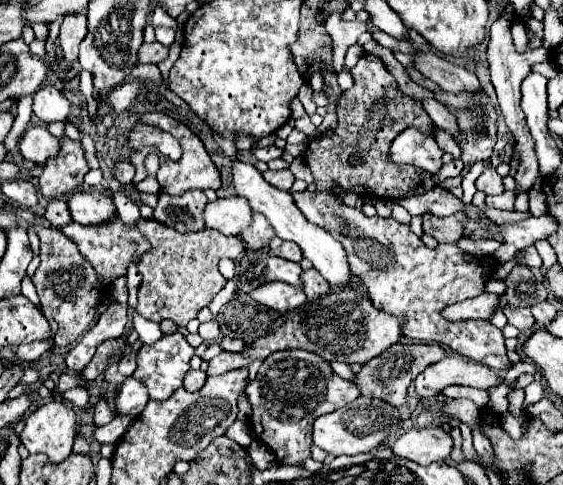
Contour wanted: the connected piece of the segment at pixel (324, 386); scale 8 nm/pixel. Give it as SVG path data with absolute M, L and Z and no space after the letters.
M284 350L284 352L272 354L272 358L266 358L262 362L256 380L248 384L246 394L254 408L252 428L254 428L256 436L276 454L278 464L292 464L296 468L302 468L302 462L306 458L310 458L312 422L322 414L328 414L332 410L338 410L338 408L354 402L360 396L360 390L354 382L344 380L338 374L334 374L334 370L330 368L330 362L326 362L324 358L320 358L312 352L306 352L306 350Z

